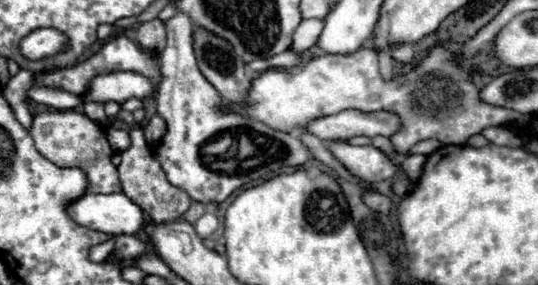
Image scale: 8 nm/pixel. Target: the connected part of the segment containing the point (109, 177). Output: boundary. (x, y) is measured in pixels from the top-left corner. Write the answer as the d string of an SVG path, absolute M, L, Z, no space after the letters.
M42 111L32 119L32 139L36 149L60 167L78 167L88 175L90 193L116 193L122 191L118 181L118 171L112 165L112 147L106 139L102 127L90 121L84 113L76 111Z

